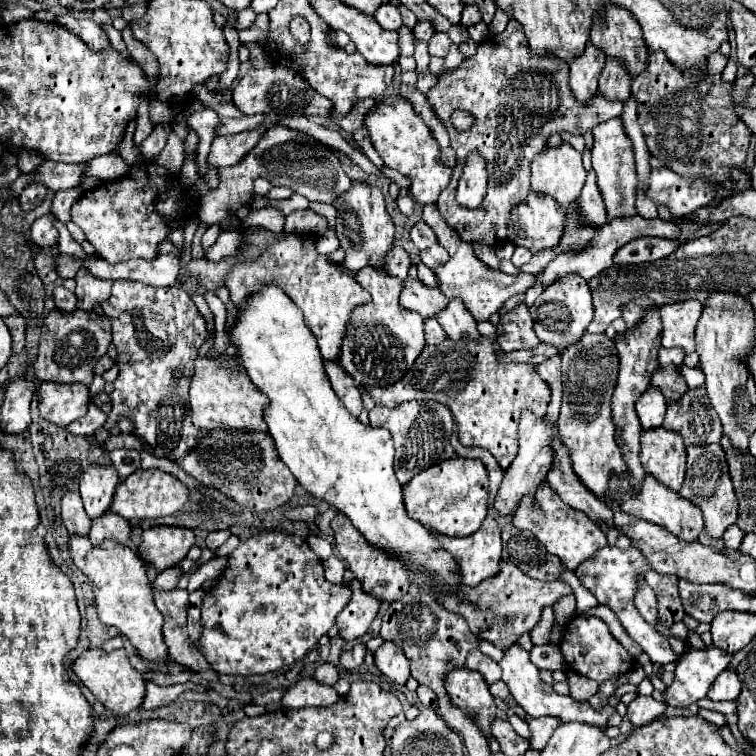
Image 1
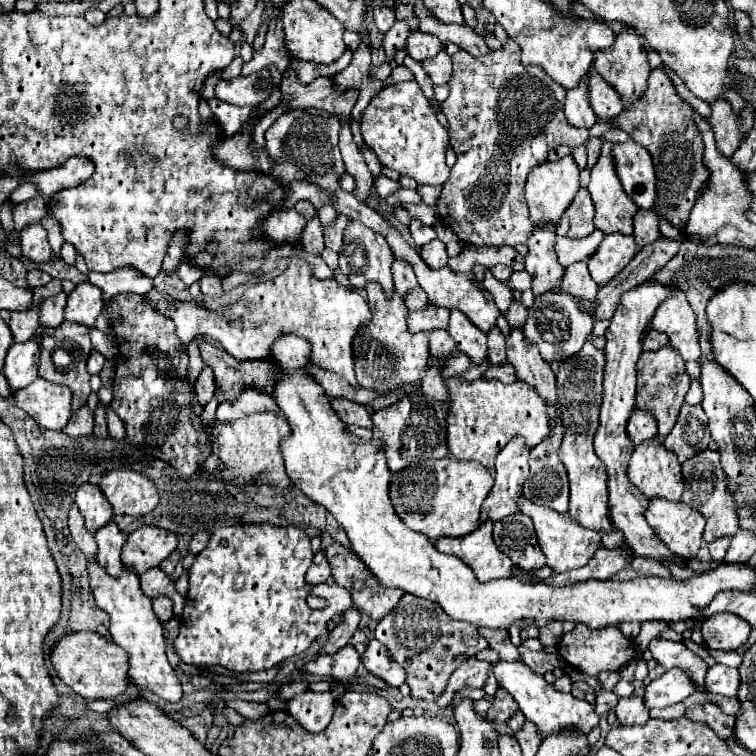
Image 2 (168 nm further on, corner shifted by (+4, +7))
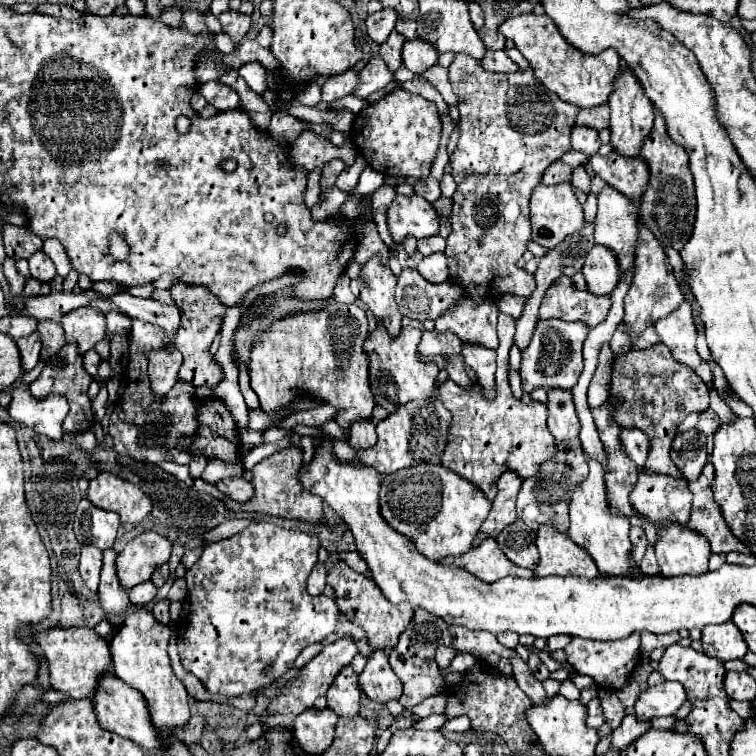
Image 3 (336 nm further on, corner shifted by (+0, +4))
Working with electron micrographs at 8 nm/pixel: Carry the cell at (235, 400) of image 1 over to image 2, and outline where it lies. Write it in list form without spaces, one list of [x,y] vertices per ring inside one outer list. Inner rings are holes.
[[[256,412],[250,414],[242,420],[234,420],[234,422],[220,422],[214,420],[212,424],[202,424],[202,430],[206,432],[206,436],[212,440],[212,456],[208,456],[208,460],[204,462],[202,468],[206,468],[208,472],[226,478],[226,480],[234,480],[234,482],[252,482],[254,472],[256,472],[256,480],[258,484],[276,484],[278,488],[288,488],[290,478],[286,476],[284,470],[284,460],[280,454],[280,440],[282,436],[286,436],[286,432],[290,432],[288,424],[284,418],[280,418],[274,412]]]

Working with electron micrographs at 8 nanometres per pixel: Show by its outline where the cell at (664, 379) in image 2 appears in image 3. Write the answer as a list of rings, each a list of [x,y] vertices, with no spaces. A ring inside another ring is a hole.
[[[656,343],[648,349],[632,349],[624,355],[614,357],[608,399],[614,409],[612,421],[618,427],[642,429],[650,439],[650,453],[642,471],[682,477],[682,473],[670,459],[670,445],[676,435],[676,427],[690,413],[708,409],[710,397],[706,383],[690,367],[676,363],[664,343]]]

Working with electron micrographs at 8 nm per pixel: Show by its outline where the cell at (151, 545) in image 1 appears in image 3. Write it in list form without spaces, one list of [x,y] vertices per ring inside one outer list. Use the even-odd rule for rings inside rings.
[[[152,531],[132,539],[116,557],[116,575],[124,589],[132,589],[150,579],[154,569],[170,559],[172,543]]]

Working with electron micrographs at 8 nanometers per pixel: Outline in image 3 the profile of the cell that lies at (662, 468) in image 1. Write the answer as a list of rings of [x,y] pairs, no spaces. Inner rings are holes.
[[[638,475],[638,483],[630,493],[632,507],[650,519],[654,525],[678,523],[686,525],[690,519],[692,495],[686,479],[670,479],[668,475]]]

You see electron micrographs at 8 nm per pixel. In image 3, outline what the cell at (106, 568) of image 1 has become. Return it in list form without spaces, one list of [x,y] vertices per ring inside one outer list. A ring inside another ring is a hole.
[[[136,609],[128,611],[124,625],[118,627],[114,639],[110,641],[110,653],[112,653],[112,667],[116,677],[120,677],[130,687],[138,689],[150,709],[150,719],[154,723],[154,729],[160,733],[160,741],[166,745],[172,733],[178,727],[186,727],[190,723],[190,709],[188,709],[188,693],[174,675],[168,659],[168,639],[170,629],[160,625],[152,611]]]

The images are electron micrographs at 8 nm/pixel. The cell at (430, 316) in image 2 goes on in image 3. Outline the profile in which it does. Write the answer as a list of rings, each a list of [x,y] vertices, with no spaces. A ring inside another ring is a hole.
[[[424,331],[422,341],[418,345],[418,353],[424,357],[432,357],[432,355],[442,355],[442,357],[452,357],[452,355],[460,355],[462,353],[462,343],[458,343],[456,335],[450,333],[428,333]]]

